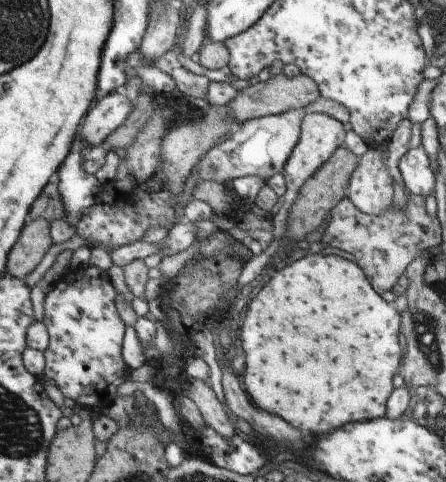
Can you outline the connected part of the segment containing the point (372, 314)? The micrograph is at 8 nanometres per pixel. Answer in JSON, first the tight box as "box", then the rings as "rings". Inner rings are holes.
{"box":[238,254,403,435],"rings":[[[306,254],[283,268],[278,268],[263,288],[256,294],[256,297],[249,303],[248,312],[244,318],[238,344],[245,354],[244,384],[246,391],[252,401],[260,409],[268,413],[279,415],[296,429],[311,433],[312,435],[327,435],[331,431],[345,427],[347,423],[363,422],[385,417],[388,409],[390,396],[393,394],[393,378],[397,377],[402,366],[403,348],[399,344],[399,336],[402,333],[402,313],[393,310],[381,298],[374,289],[369,277],[364,270],[353,261],[343,256],[318,254]]]}

